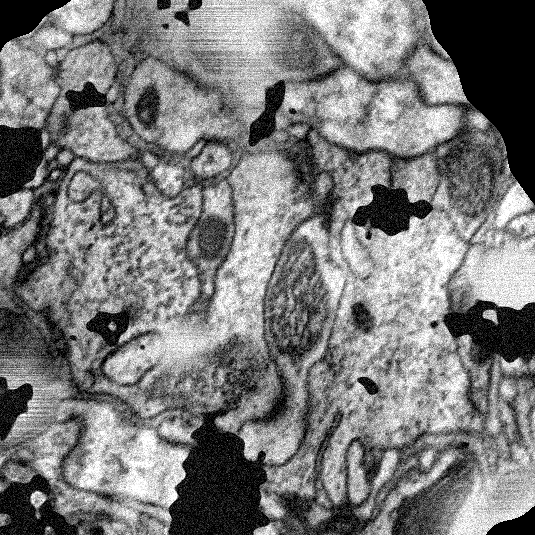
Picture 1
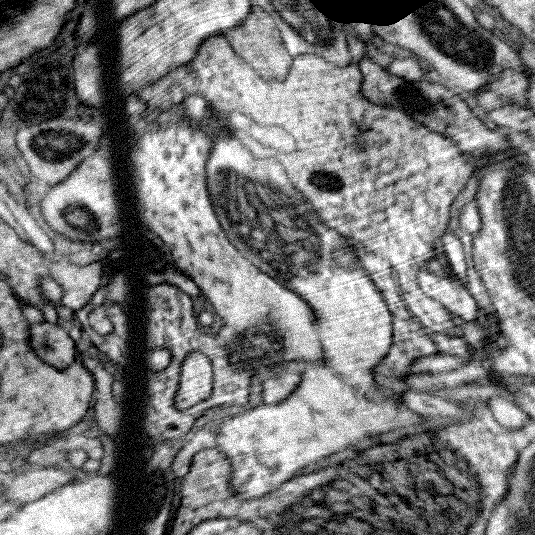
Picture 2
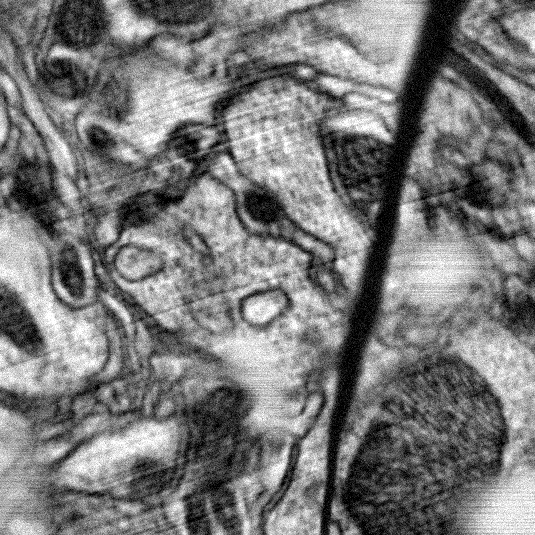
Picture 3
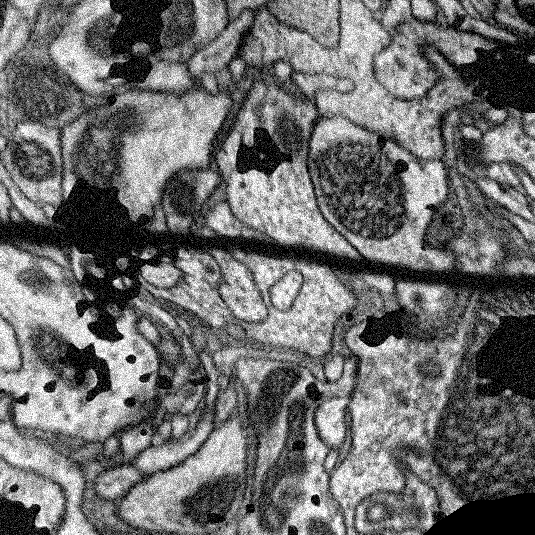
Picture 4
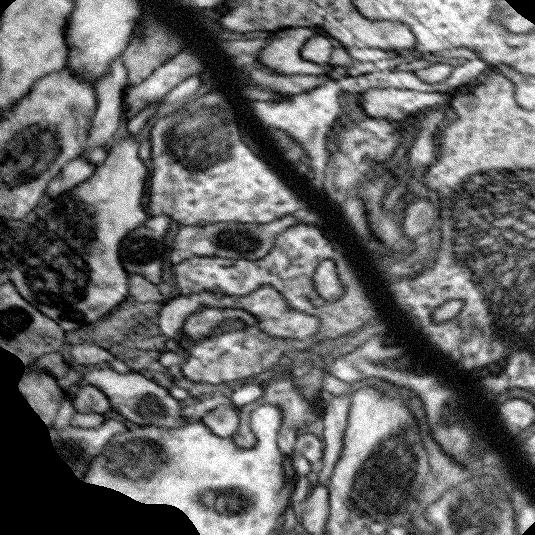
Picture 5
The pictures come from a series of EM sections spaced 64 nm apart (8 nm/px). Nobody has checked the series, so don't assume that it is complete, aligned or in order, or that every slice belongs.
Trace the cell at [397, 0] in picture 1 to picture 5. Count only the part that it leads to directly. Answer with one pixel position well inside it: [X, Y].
[30, 47]

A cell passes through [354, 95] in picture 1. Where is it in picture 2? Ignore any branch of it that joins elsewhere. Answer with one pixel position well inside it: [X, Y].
[154, 41]

